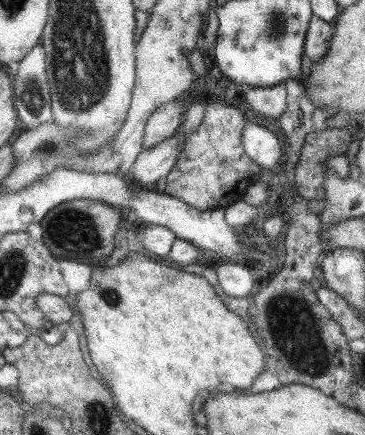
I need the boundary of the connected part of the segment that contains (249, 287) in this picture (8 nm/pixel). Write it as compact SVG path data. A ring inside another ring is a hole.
M223 264L215 272L217 281L226 295L243 298L256 291L253 271L247 265Z

